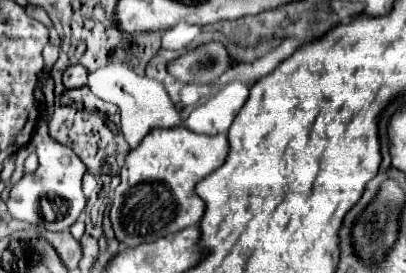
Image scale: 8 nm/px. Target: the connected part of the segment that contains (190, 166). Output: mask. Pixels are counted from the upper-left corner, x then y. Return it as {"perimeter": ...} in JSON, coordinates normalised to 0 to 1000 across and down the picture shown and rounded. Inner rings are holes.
{"perimeter":[[[438,458],[438,473],[384,473],[360,495],[320,553],[296,626],[296,678],[281,700],[271,810],[286,875],[315,905],[340,905],[488,824],[502,751],[478,707],[478,678],[532,626],[557,560],[557,495],[488,495],[453,473],[453,458]]]}

